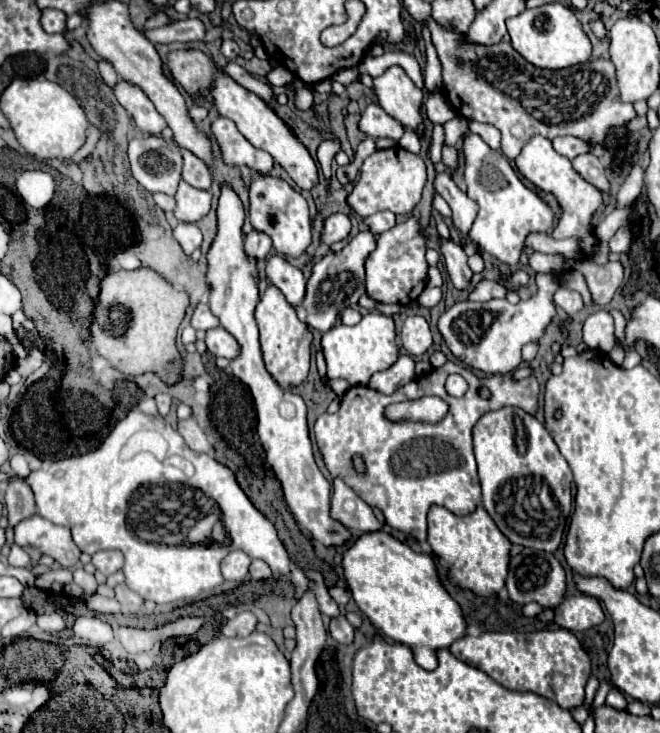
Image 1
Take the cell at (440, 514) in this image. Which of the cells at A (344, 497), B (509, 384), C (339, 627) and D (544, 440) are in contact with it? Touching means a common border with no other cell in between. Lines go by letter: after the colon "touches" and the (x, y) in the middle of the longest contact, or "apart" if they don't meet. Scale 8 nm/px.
A: apart
B: touches (452, 511)
C: apart
D: touches (496, 525)

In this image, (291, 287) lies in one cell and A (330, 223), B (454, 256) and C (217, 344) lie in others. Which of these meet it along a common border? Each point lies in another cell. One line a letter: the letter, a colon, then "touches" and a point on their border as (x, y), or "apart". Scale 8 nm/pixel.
A: apart
B: apart
C: apart

